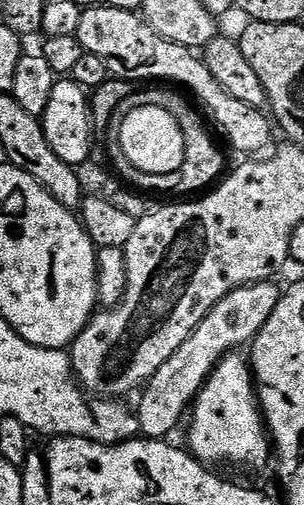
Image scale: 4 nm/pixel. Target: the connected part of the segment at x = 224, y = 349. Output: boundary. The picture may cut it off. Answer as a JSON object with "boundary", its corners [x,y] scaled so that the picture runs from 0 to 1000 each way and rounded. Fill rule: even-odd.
{"boundary":[[[905,554],[852,556],[757,576],[757,584],[743,584],[743,592],[711,602],[691,624],[678,624],[678,632],[651,640],[638,663],[625,663],[625,671],[612,671],[612,679],[599,679],[599,687],[586,687],[586,695],[572,695],[572,703],[559,703],[559,711],[533,719],[533,727],[520,727],[520,735],[457,780],[461,857],[477,867],[549,867],[556,863],[549,857],[572,855],[602,826],[609,832],[625,804],[658,780],[658,768],[671,764],[684,745],[704,737],[734,707],[753,695],[813,685],[868,646],[875,632],[888,632],[901,608],[914,608],[928,586],[924,566],[914,568],[908,562]]]}

